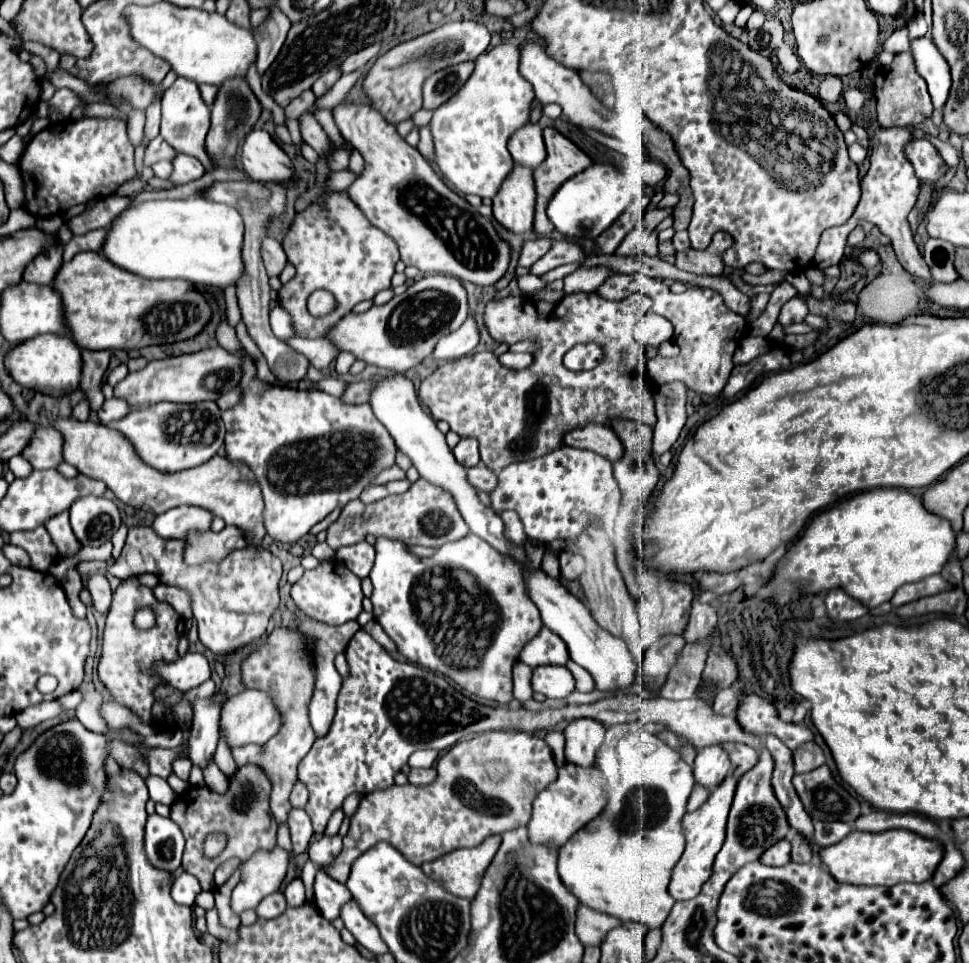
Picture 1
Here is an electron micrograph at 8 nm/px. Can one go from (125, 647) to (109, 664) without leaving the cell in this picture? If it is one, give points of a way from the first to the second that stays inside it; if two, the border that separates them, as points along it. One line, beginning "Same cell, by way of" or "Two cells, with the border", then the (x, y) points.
Same cell, by way of (114, 653)

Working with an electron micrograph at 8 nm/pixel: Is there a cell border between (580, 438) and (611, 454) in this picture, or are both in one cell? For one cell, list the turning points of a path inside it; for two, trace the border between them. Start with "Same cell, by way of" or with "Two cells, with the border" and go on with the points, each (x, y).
Same cell, by way of (597, 441)

